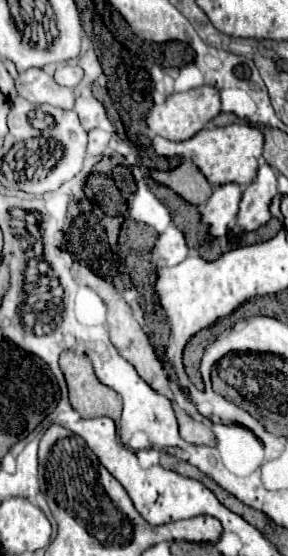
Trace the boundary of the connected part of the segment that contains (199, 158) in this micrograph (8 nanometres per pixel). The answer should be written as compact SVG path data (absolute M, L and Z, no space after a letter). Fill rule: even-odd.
M230 124L224 128L200 130L194 138L190 138L186 142L172 142L172 140L166 140L162 136L154 136L152 146L154 146L158 156L190 158L196 164L196 168L206 176L206 180L216 188L228 184L228 182L248 186L256 178L256 172L258 172L258 160L262 156L264 136L256 126Z

